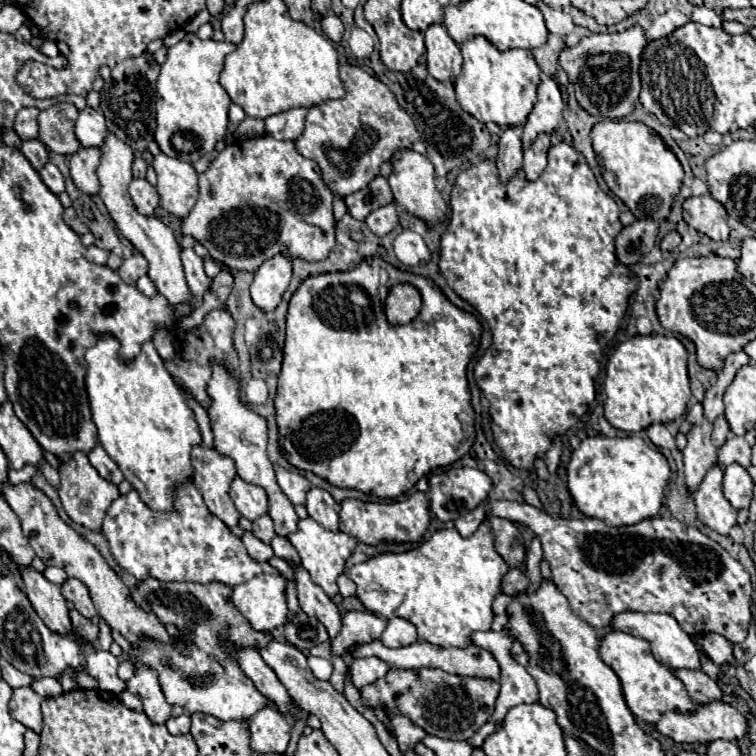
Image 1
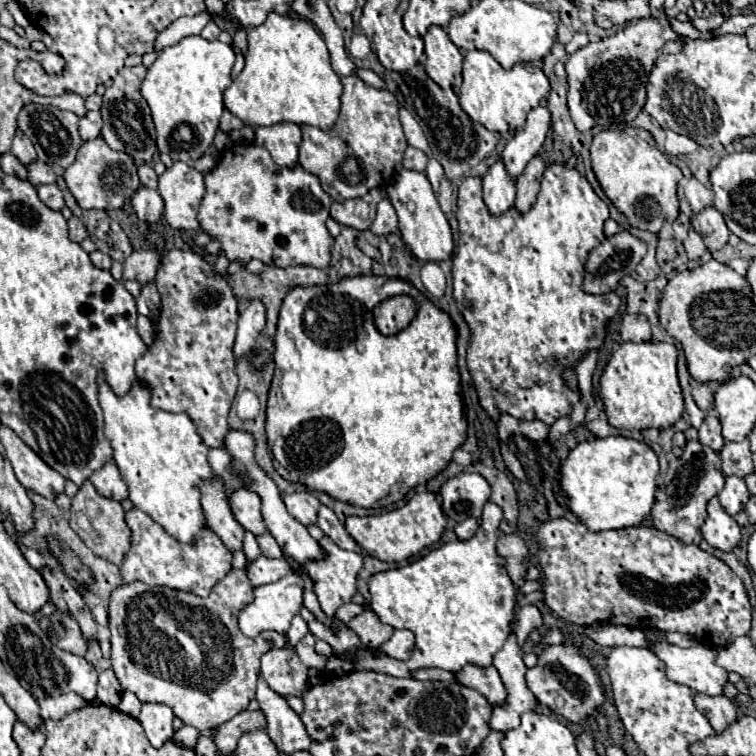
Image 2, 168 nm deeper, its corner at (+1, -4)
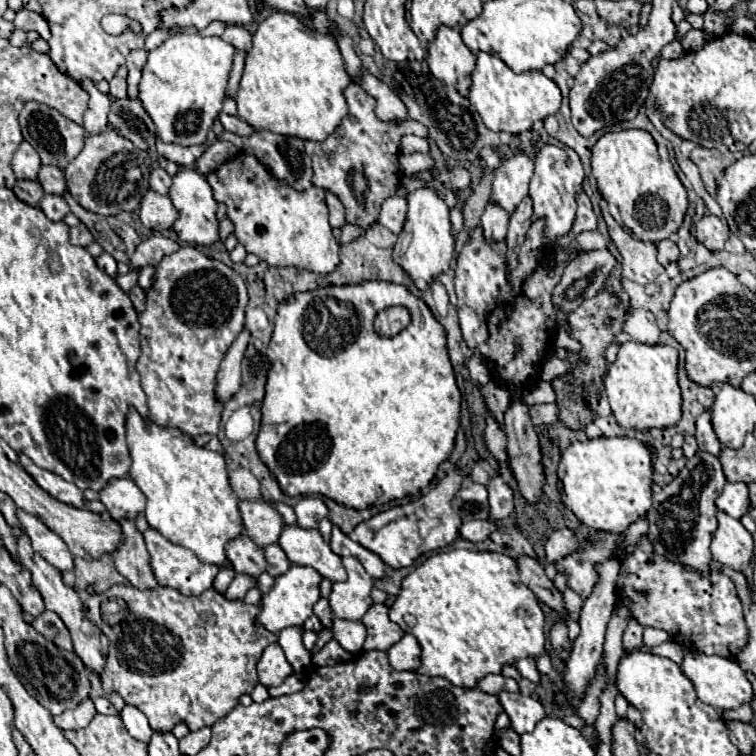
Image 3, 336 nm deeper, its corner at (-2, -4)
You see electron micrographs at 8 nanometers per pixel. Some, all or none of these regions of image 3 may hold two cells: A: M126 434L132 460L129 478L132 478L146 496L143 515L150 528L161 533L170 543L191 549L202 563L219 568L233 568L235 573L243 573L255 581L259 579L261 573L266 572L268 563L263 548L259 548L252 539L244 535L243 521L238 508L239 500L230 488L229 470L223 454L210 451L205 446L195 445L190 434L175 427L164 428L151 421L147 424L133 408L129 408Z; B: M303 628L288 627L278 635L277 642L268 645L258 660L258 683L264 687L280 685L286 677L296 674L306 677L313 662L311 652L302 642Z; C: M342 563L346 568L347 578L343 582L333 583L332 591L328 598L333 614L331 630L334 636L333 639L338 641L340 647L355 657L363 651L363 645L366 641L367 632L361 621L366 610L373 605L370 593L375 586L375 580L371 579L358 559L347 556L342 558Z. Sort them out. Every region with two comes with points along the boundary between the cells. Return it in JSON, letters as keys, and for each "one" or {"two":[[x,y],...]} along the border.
{"A":{"two":[[243,535],[234,538],[225,547],[227,559],[232,567]]},"B":{"two":[[277,641],[285,657],[293,673]]},"C":{"two":[[333,618],[347,619],[360,622]]}}

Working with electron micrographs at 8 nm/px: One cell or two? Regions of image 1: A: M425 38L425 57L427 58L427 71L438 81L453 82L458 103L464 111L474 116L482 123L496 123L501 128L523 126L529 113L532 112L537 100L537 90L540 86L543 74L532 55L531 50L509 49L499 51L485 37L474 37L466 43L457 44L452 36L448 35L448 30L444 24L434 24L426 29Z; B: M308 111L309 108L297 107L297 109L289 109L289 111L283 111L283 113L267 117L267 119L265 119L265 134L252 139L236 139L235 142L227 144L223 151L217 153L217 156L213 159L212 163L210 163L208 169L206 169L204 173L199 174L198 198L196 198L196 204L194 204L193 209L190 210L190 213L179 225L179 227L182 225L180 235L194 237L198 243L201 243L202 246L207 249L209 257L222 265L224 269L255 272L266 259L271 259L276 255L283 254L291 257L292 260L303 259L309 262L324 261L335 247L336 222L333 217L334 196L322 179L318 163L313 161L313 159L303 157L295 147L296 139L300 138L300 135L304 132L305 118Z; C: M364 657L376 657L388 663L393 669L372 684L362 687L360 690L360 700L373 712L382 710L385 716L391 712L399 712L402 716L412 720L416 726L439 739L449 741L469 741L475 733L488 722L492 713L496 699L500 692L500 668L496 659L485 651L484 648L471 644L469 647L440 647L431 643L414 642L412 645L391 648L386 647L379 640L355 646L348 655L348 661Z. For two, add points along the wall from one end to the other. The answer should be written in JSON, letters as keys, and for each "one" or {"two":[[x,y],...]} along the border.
{"A":{"two":[[459,44],[462,63],[460,72],[454,82]]},"B":{"two":[[265,134],[280,140],[291,140],[294,142]]},"C":{"two":[[393,668],[439,668],[460,676],[489,678],[498,682]]}}

